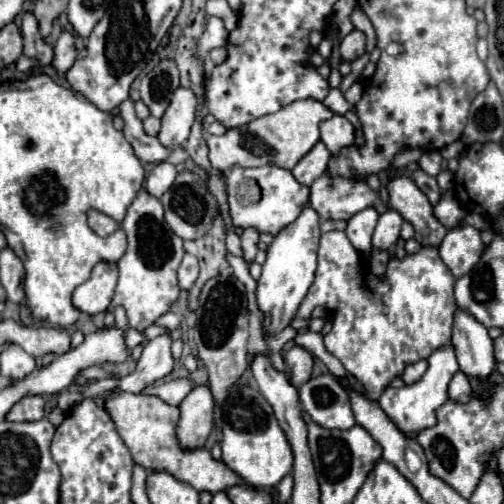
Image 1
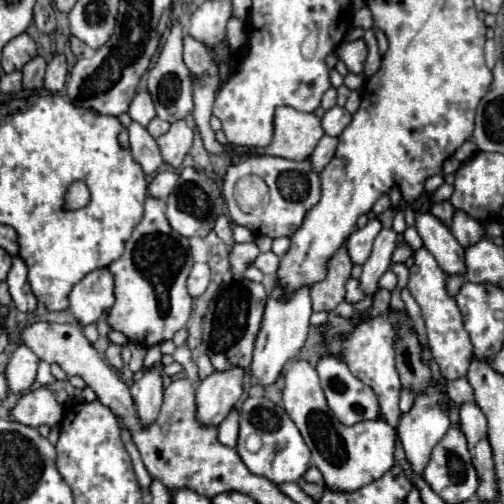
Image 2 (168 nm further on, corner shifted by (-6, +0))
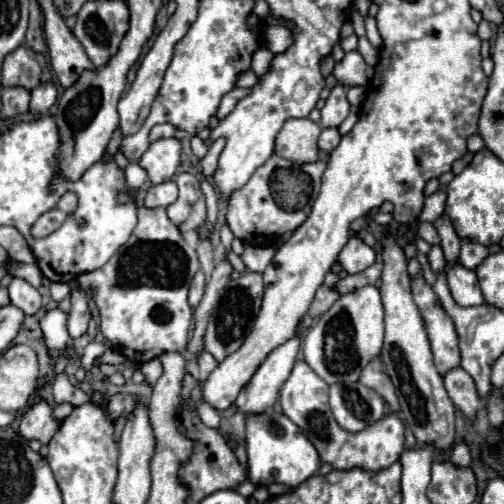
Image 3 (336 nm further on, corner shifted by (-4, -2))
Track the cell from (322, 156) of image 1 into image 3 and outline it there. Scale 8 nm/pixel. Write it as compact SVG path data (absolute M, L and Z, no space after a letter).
M324 128L320 138L318 138L318 146L320 146L320 158L326 162L328 154L338 146L340 142L340 134L338 128Z

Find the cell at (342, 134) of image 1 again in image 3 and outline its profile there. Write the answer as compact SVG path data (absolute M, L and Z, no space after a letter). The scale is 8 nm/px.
M336 84L322 108L322 126L324 128L338 128L350 112L350 104L346 100L346 86Z

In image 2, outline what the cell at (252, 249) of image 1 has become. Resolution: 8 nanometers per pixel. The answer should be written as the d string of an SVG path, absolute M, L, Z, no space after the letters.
M246 242L246 244L234 244L230 250L230 264L232 264L232 272L244 272L248 266L254 264L256 256L260 254L258 246L254 242Z

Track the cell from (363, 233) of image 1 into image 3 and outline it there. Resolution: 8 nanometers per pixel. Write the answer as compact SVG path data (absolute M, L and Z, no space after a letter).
M352 236L342 248L338 262L348 274L358 274L376 262L376 254L358 236Z

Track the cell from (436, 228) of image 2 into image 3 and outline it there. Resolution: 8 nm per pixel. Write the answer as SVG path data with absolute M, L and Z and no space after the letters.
M456 264L446 272L448 286L452 292L452 298L460 306L480 306L484 304L482 290L478 286L478 278L472 270L466 270L462 264Z

